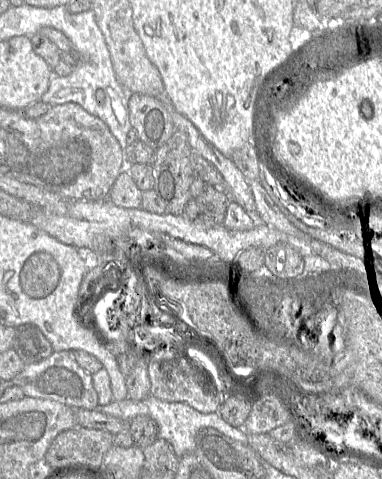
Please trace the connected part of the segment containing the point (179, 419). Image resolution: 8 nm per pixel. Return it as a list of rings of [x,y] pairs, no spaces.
[[[149,395],[141,401],[134,401],[130,398],[126,398],[121,401],[112,401],[106,406],[100,406],[98,409],[108,415],[131,421],[136,416],[149,416],[158,426],[158,438],[164,439],[169,442],[176,456],[180,459],[185,454],[191,454],[195,452],[195,437],[201,428],[212,427],[222,434],[230,437],[231,439],[238,441],[244,445],[248,445],[248,436],[243,428],[237,428],[226,421],[220,416],[218,412],[203,414],[186,403],[181,402],[166,402],[162,401],[154,396]]]

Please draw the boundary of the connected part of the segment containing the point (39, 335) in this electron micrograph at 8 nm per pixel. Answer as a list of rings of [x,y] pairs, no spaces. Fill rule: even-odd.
[[[32,324],[15,328],[12,348],[25,364],[42,361],[54,352],[49,340],[38,327]]]

